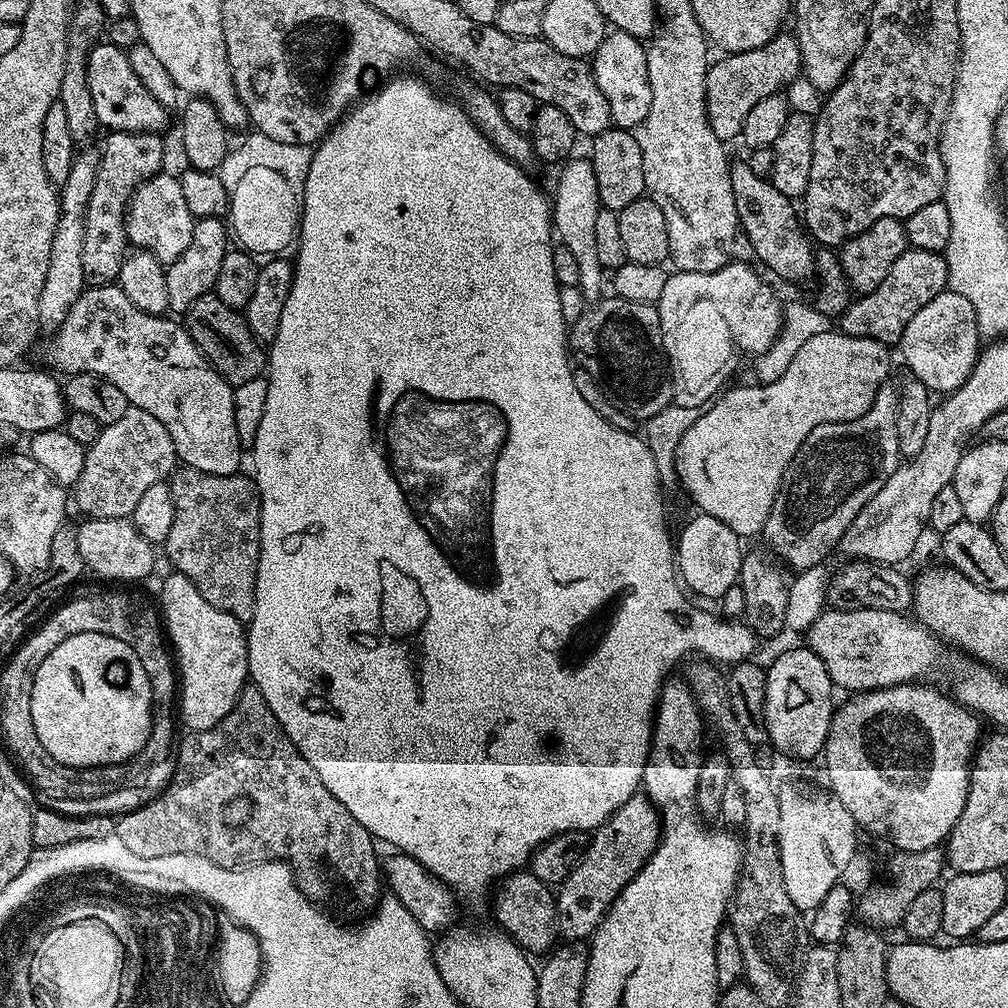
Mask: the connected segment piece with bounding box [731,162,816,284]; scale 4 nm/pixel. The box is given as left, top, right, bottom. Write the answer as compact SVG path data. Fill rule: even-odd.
M747 162L733 163L732 189L734 206L740 219L739 231L749 240L757 261L764 263L776 276L800 284L816 275L816 254L803 223L801 213L793 201L772 185L771 179L754 174Z

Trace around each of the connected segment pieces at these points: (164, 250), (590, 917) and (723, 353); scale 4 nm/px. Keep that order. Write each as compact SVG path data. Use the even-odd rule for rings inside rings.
M161 174L151 176L149 180L142 182L142 186L136 188L132 201L128 203L126 223L129 241L137 249L154 254L154 258L167 266L180 257L186 246L190 246L196 220L186 206L179 179L175 175Z
M643 794L631 796L624 805L617 810L605 824L600 825L591 833L592 841L587 841L584 855L580 857L576 868L564 881L558 885L556 898L556 927L559 935L565 941L587 941L596 928L604 920L608 908L618 898L620 891L626 887L638 874L638 870L644 868L646 861L652 856L652 852L660 844L662 831L662 817L657 812L652 801Z
M730 262L726 266L722 266L713 272L681 272L676 270L669 275L666 286L662 286L662 294L660 295L660 299L656 301L655 306L658 310L660 329L662 330L662 346L668 359L668 369L672 372L672 404L675 405L675 407L696 408L695 410L703 409L705 405L729 383L729 381L727 382L728 375L731 374L732 367L736 364L736 352L740 352L745 348L750 354L749 357L755 358L761 356L766 350L770 350L770 346L778 338L780 325L784 322L782 300L779 300L779 298L772 293L771 286L751 267L753 267L753 265L748 262Z

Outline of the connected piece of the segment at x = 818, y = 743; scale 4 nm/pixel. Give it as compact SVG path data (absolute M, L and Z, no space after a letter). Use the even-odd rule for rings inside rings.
M806 646L792 648L784 652L771 665L767 665L766 671L766 706L764 707L764 721L768 731L768 744L776 747L784 756L793 756L796 760L812 760L824 751L824 743L830 730L834 703L832 704L832 692L834 685L826 666L822 666L822 658L814 654Z

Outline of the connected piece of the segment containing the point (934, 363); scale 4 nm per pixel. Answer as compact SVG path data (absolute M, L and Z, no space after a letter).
M946 290L938 294L938 298L926 302L926 306L914 314L912 323L916 332L915 379L923 382L932 394L947 394L960 388L962 382L970 378L976 358L982 351L982 337L974 306L970 306L970 301L962 298L962 294Z

